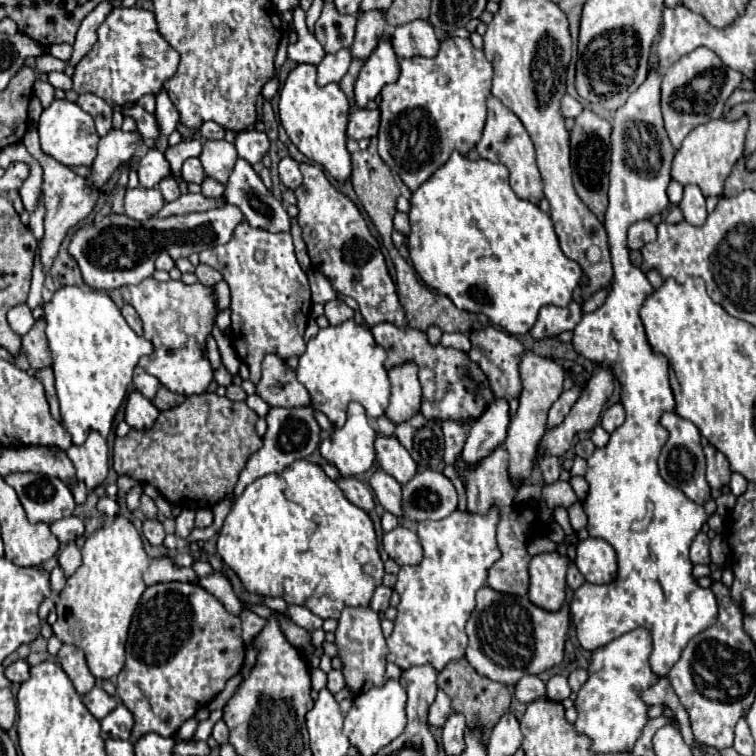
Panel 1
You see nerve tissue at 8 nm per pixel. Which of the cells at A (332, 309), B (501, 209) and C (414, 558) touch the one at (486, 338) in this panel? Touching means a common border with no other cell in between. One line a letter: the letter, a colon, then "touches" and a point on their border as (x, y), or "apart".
A: apart
B: touches (503, 329)
C: apart

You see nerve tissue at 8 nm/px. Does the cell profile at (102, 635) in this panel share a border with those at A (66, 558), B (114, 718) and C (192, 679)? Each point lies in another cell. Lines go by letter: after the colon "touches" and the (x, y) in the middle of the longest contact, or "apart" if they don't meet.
A: touches (78, 566)
B: apart
C: touches (127, 634)

